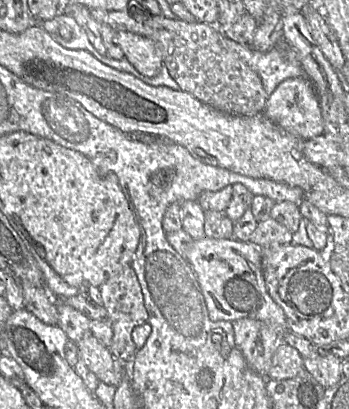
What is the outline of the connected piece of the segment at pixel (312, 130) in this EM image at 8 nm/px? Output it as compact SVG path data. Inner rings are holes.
M306 77L283 81L267 98L264 116L285 132L304 141L324 133L319 101L310 80Z

